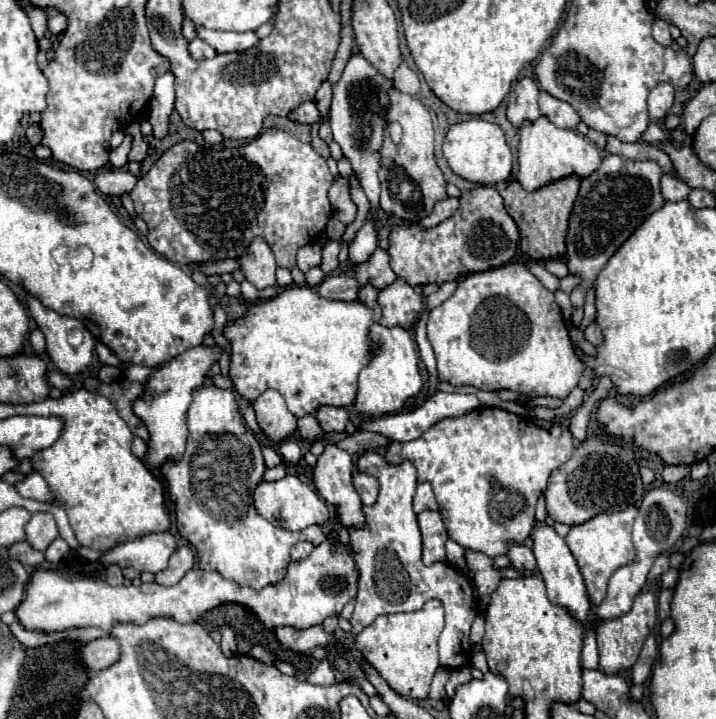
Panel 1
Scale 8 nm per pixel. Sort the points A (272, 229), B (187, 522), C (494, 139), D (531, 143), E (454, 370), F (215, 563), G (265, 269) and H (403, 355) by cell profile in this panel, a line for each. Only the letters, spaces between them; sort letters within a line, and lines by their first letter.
A
B F
C
D
E
G
H

